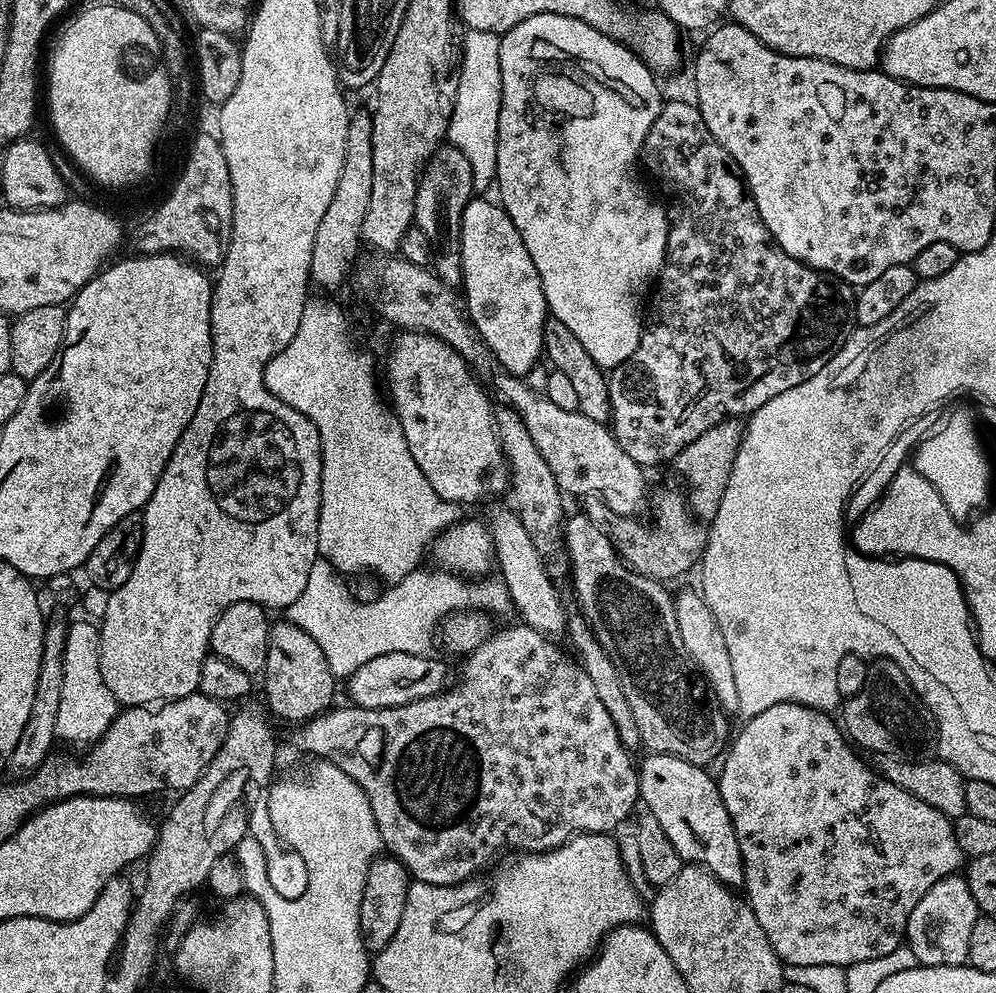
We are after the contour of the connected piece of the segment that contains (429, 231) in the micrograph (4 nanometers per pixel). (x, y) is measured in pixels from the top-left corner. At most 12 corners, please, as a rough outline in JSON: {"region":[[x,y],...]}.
{"region":[[441,146],[424,165],[415,227],[459,235],[474,199],[466,154]]}

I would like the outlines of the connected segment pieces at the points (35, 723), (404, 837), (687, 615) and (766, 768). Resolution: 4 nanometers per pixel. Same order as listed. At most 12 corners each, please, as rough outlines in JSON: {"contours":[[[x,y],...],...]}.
{"contours":[[[47,621],[30,718],[7,775],[31,776],[57,743],[68,624]],[[529,624],[292,744],[412,880],[615,833],[640,773]],[[704,593],[674,596],[682,646],[721,708],[739,713],[730,650]],[[827,711],[718,772],[785,964],[883,958],[962,864],[952,820]]]}

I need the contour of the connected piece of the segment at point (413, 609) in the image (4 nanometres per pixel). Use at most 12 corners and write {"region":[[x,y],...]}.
{"region":[[310,566],[287,619],[333,676],[378,654],[429,655],[453,612],[509,611],[499,579],[406,574],[356,604]]}

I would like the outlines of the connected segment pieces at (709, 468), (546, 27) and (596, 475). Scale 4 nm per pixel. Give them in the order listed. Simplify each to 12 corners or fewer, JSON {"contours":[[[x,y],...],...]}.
{"contours":[[[729,418],[676,455],[695,519],[710,522],[745,425]],[[578,18],[500,36],[499,203],[600,368],[668,252],[662,107]],[[503,370],[497,394],[526,422],[569,497],[649,511],[641,461],[611,427],[561,410]]]}

